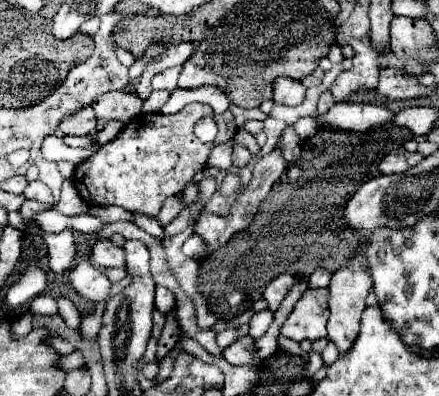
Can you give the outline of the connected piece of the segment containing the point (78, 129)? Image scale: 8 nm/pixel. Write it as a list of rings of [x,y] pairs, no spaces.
[[[81,108],[77,114],[63,120],[61,130],[69,136],[87,136],[87,134],[93,134],[95,124],[97,124],[97,118],[93,108]]]

